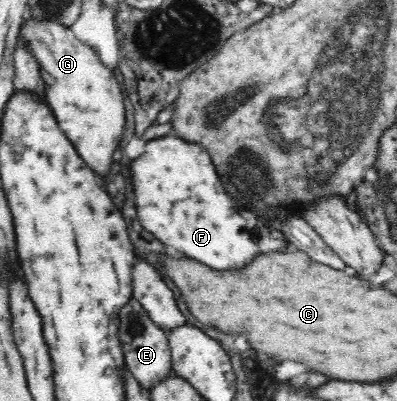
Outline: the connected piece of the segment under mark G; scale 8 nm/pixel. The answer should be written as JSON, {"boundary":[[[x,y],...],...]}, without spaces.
{"boundary":[[[24,20],[18,37],[28,45],[28,49],[39,62],[39,72],[45,86],[43,97],[56,117],[59,128],[71,141],[81,159],[97,173],[102,181],[113,163],[117,163],[118,143],[123,137],[126,124],[125,105],[119,83],[110,73],[110,69],[101,63],[94,49],[77,40],[70,27],[47,20]]]}

